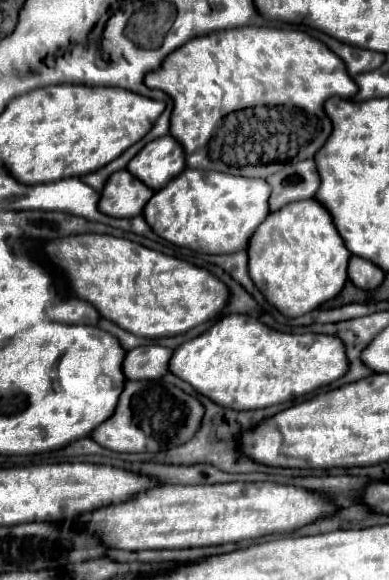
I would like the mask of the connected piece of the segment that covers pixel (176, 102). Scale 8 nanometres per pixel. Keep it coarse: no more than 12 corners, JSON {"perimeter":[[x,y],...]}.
{"perimeter":[[305,31],[195,37],[145,85],[189,169],[267,179],[357,93]]}

